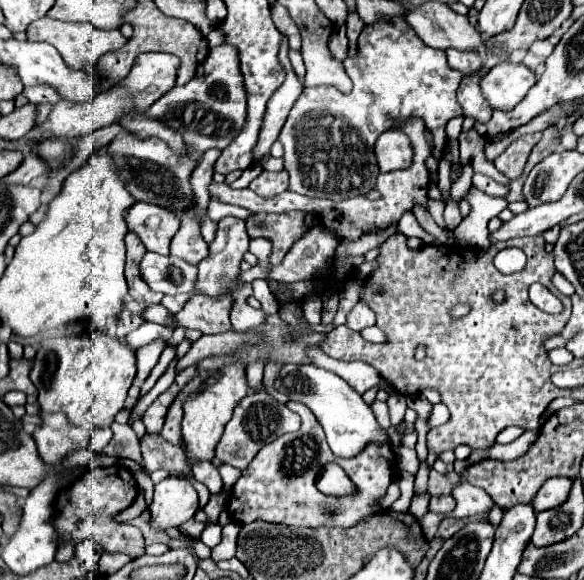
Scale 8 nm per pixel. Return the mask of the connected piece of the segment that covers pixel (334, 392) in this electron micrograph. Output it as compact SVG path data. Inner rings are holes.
M294 363L282 365L282 369L280 369L280 373L278 373L276 381L274 381L274 389L286 393L292 401L300 401L300 403L308 405L314 411L316 419L320 421L320 425L326 431L330 449L338 457L346 457L346 459L354 457L368 443L378 443L378 445L388 443L394 449L398 449L400 446L413 448L416 445L417 433L415 431L405 434L402 437L402 443L400 443L400 437L398 437L394 427L382 429L376 423L376 419L372 415L372 409L364 403L364 399L344 379L340 379L336 373L326 371L322 367L294 365Z

